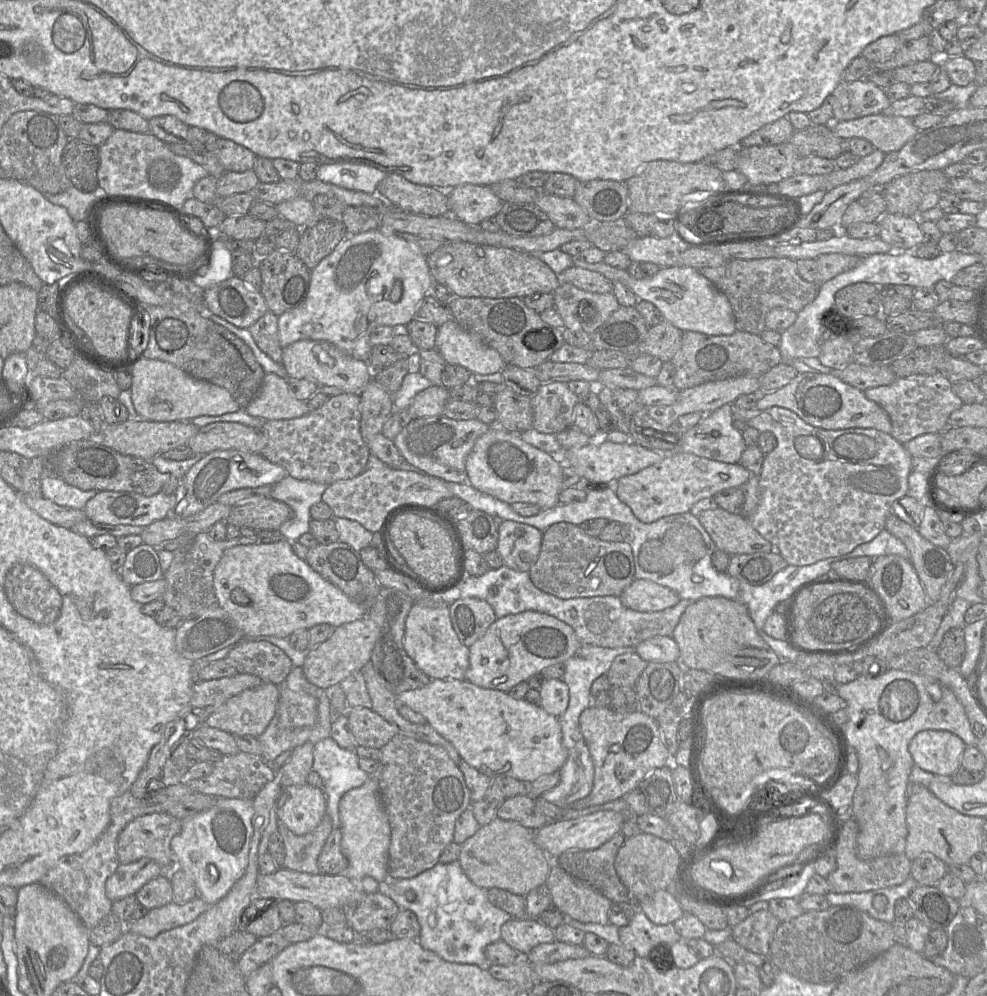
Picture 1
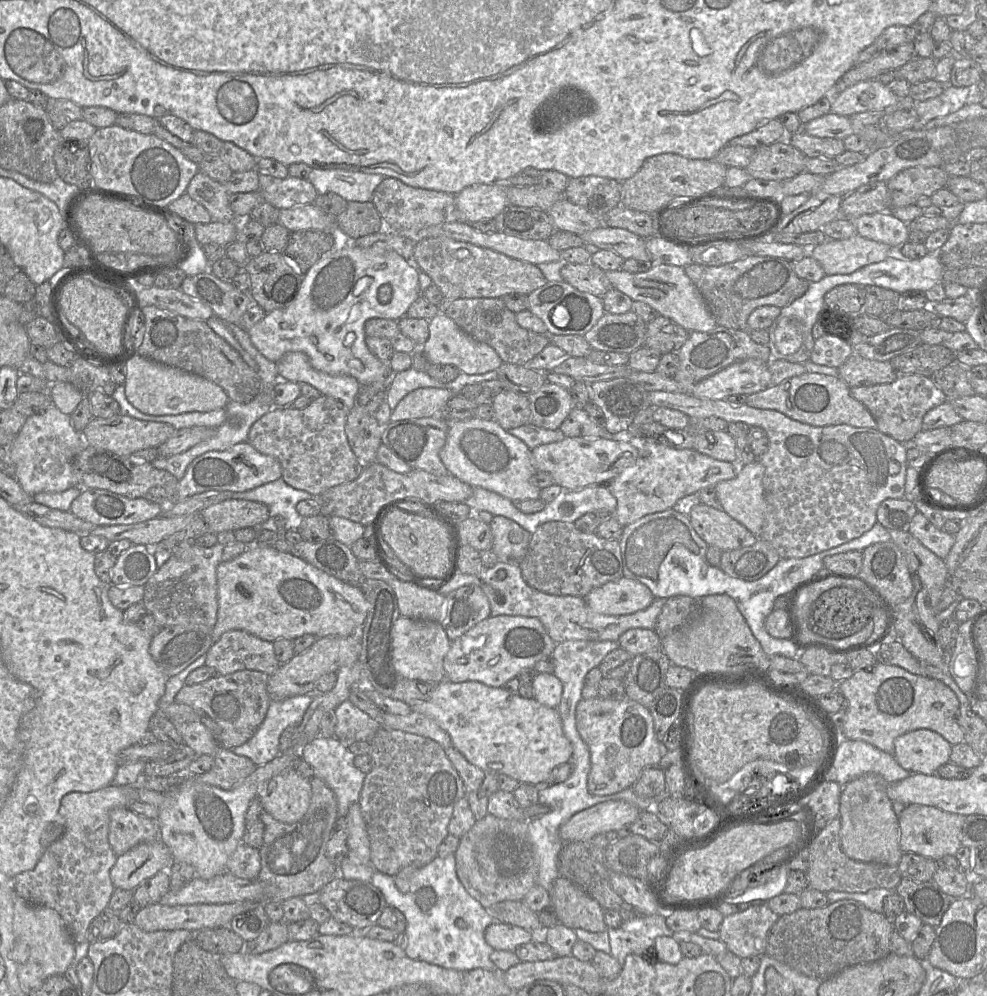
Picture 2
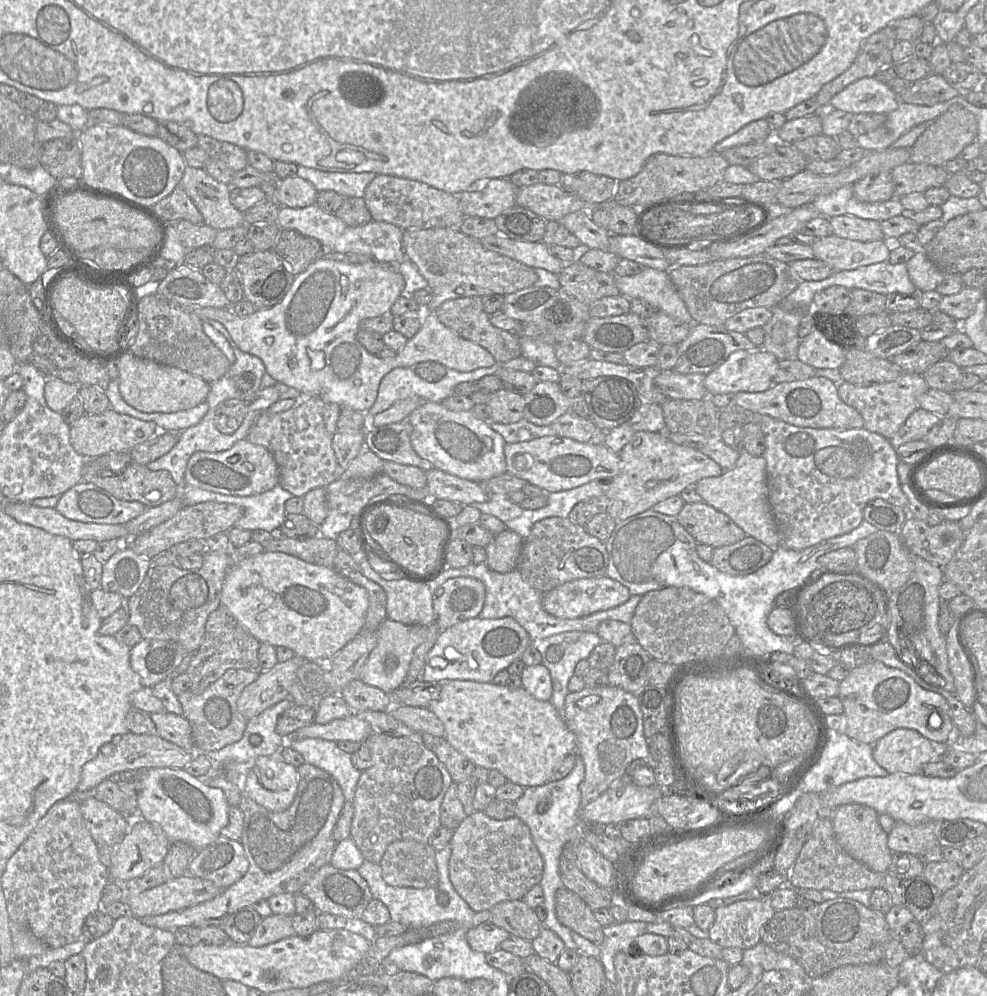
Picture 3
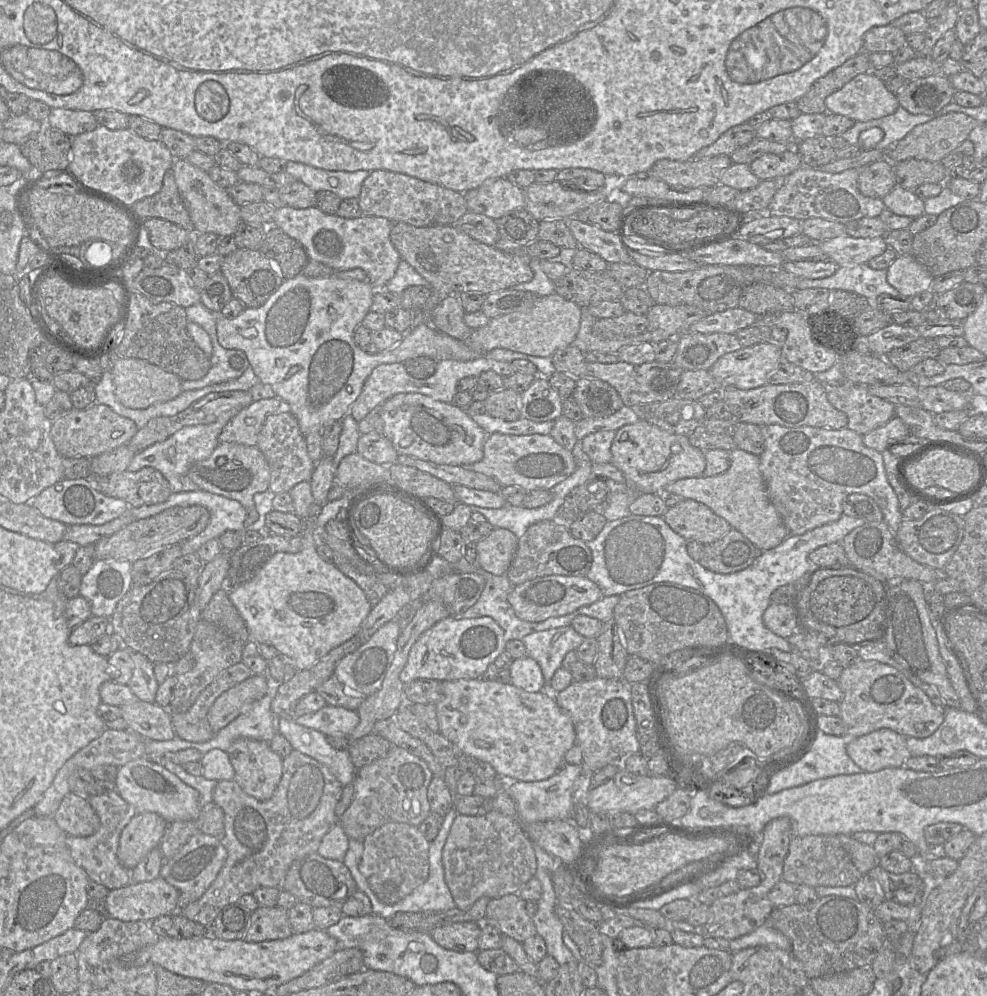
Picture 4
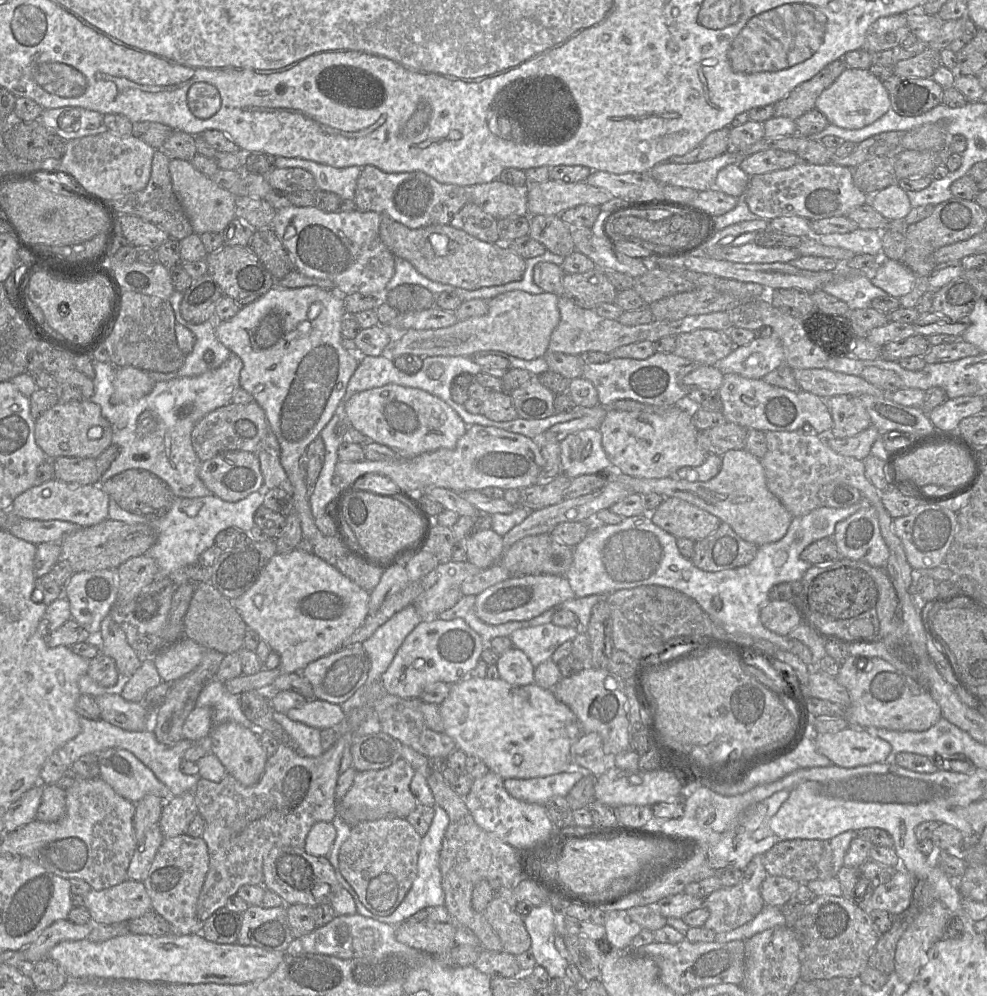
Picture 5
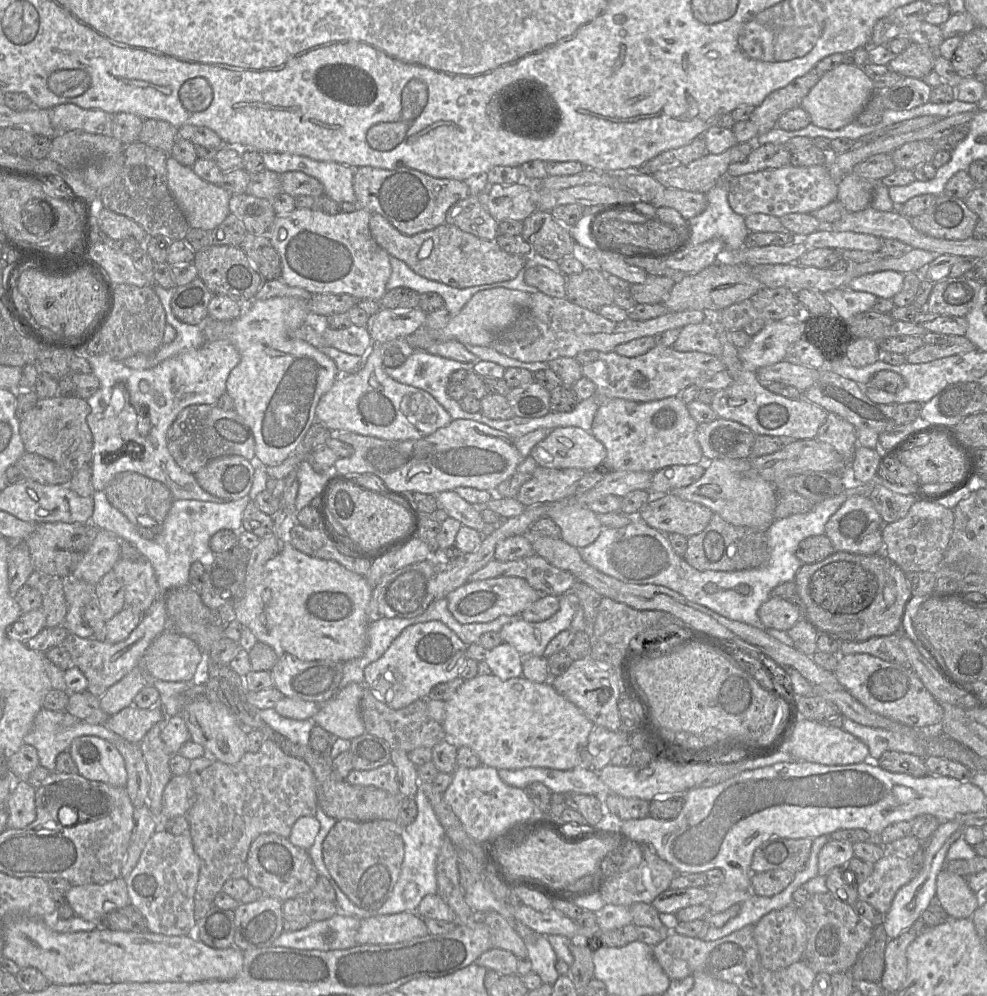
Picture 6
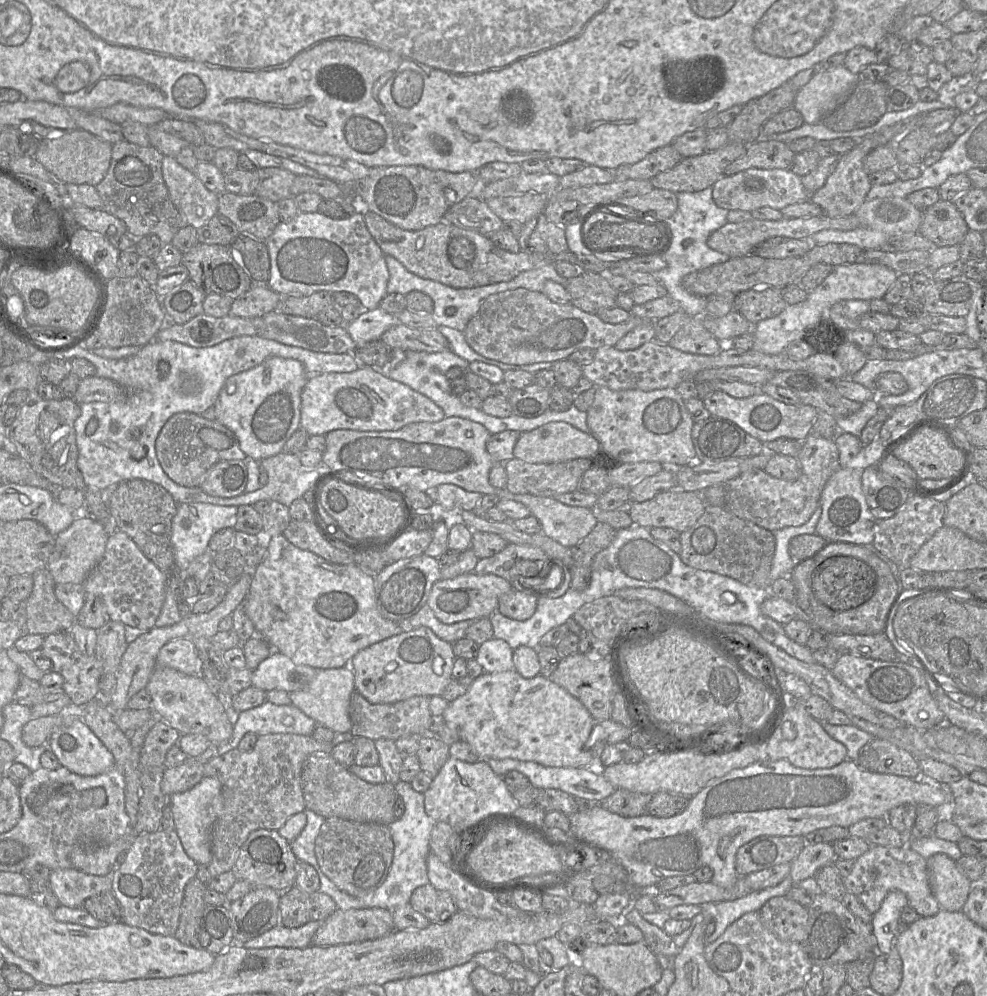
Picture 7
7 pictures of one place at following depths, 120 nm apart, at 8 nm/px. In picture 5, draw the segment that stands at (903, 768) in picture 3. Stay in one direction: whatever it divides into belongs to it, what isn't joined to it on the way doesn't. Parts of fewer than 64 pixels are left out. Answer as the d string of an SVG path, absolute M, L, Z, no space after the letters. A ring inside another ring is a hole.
M847 727L836 733L818 733L816 735L816 749L831 762L843 768L855 768L873 763L893 761L891 744L878 736L871 735L866 729Z

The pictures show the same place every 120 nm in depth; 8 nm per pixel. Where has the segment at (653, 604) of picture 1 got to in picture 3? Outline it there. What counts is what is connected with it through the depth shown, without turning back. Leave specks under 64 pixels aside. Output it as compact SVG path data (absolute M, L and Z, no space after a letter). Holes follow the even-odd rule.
M609 577L584 578L566 582L544 593L542 607L556 618L574 619L622 605L630 596L625 586Z

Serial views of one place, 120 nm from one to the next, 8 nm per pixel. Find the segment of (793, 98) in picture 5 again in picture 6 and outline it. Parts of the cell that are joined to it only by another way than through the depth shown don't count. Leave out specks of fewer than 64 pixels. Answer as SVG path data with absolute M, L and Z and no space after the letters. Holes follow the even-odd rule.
M810 71L796 78L787 86L770 93L757 105L749 120L757 126L759 134L773 129L778 118L785 111L799 107L803 98L820 77L815 71Z

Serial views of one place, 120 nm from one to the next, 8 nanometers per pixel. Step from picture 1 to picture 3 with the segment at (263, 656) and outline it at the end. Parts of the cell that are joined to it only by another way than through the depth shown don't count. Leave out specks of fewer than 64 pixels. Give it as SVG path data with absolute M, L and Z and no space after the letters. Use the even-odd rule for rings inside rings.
M219 605L209 614L201 645L194 652L185 672L188 674L191 682L188 691L193 694L200 694L229 669L245 669L260 673L258 661L259 646L260 641L238 623L225 607Z

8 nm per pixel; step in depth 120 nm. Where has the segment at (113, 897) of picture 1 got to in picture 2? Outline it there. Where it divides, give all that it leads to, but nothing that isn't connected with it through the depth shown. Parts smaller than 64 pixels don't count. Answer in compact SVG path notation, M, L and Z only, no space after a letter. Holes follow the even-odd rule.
M162 841L141 843L126 853L117 856L116 862L110 871L110 879L114 888L134 891L144 880L161 870L168 870L171 861L172 853Z

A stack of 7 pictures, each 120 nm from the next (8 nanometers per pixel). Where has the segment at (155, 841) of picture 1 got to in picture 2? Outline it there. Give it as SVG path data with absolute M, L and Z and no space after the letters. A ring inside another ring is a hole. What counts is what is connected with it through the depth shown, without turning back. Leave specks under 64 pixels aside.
M116 808L109 815L108 841L116 856L141 843L159 840L156 820L140 816L127 808Z

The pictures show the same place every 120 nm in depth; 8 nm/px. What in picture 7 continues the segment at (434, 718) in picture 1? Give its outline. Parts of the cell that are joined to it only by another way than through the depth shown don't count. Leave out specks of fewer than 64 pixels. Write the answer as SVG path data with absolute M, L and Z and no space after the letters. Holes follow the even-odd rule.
M514 669L484 672L465 694L449 702L442 719L457 731L460 740L468 742L480 754L480 759L516 759L552 767L599 767L592 752L586 749L596 720L577 698L542 674L525 678Z

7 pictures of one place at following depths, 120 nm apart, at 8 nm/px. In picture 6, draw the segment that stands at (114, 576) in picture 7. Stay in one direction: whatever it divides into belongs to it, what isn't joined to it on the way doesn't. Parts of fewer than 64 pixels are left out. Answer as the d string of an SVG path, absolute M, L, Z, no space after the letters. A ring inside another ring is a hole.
M120 557L111 571L123 582L126 608L138 609L146 613L157 599L165 598L160 592L154 569L145 558L130 560Z

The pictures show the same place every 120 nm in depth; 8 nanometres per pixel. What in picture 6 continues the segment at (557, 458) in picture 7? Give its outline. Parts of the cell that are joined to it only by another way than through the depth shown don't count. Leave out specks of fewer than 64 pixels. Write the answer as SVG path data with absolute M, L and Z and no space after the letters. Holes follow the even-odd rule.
M557 427L540 441L530 455L540 467L596 470L607 463L606 448L592 433L579 427Z

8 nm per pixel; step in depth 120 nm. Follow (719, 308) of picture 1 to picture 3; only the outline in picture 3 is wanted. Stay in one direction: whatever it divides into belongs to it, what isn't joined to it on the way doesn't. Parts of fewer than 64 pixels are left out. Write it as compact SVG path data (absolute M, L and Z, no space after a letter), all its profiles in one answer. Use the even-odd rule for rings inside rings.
M645 267L636 275L615 276L615 280L620 294L628 299L643 299L656 311L693 324L693 319L676 291L668 271Z

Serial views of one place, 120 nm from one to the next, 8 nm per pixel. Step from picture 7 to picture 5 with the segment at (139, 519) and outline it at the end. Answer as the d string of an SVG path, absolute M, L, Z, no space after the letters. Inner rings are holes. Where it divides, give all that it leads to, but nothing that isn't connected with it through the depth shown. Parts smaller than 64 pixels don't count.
M142 469L123 471L99 486L122 509L146 519L163 517L176 498L165 481Z

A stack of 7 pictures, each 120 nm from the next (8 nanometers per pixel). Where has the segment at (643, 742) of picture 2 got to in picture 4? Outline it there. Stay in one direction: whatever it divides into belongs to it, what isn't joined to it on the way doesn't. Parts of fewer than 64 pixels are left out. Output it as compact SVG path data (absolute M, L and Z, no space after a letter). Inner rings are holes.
M596 677L585 682L573 681L556 694L557 704L571 717L575 727L577 745L583 757L582 772L585 776L607 765L619 766L633 753L640 753L636 720L630 685L624 680Z

